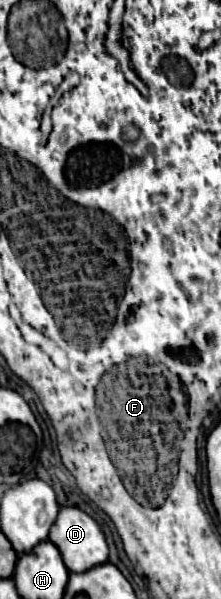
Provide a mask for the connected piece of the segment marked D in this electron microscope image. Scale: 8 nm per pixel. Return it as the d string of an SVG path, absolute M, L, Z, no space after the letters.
M63 506L59 510L57 520L51 526L49 540L59 548L61 556L65 556L63 562L65 562L69 572L85 572L93 566L99 566L99 564L107 562L107 556L109 556L109 548L107 548L107 542L105 542L105 536L101 532L99 524L75 506Z

